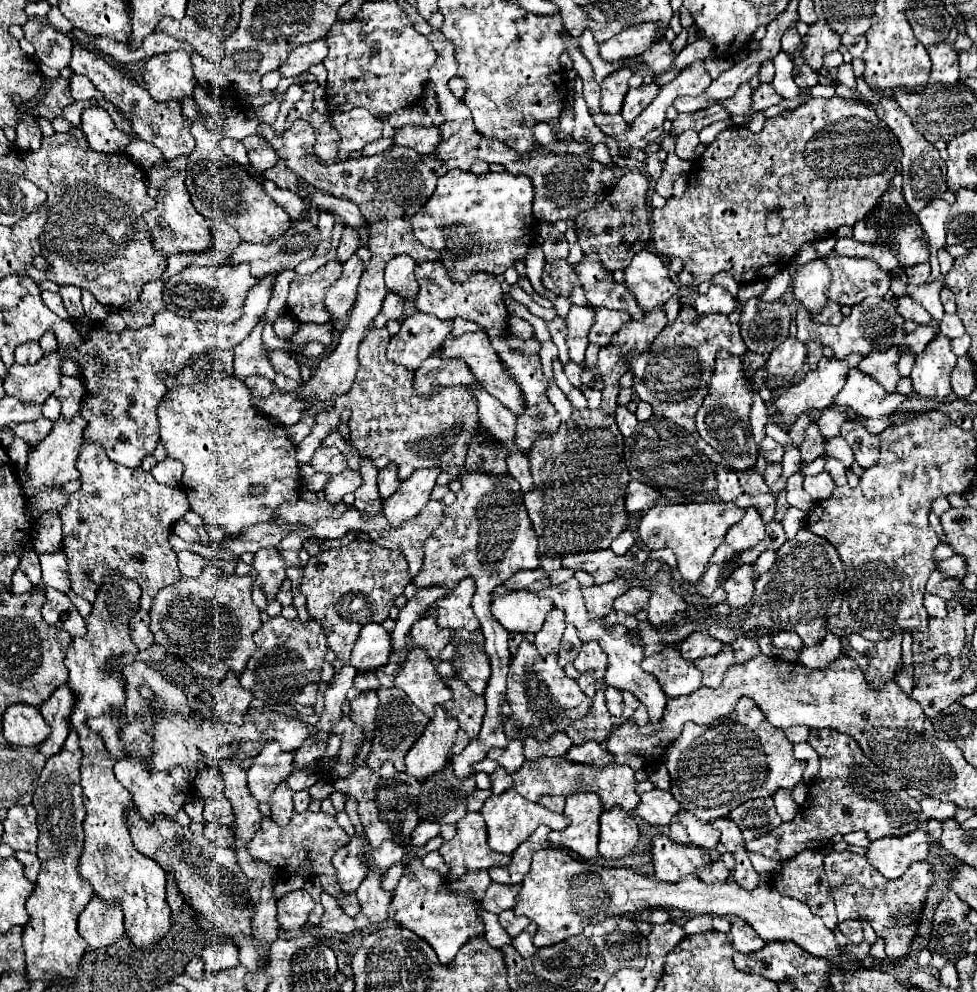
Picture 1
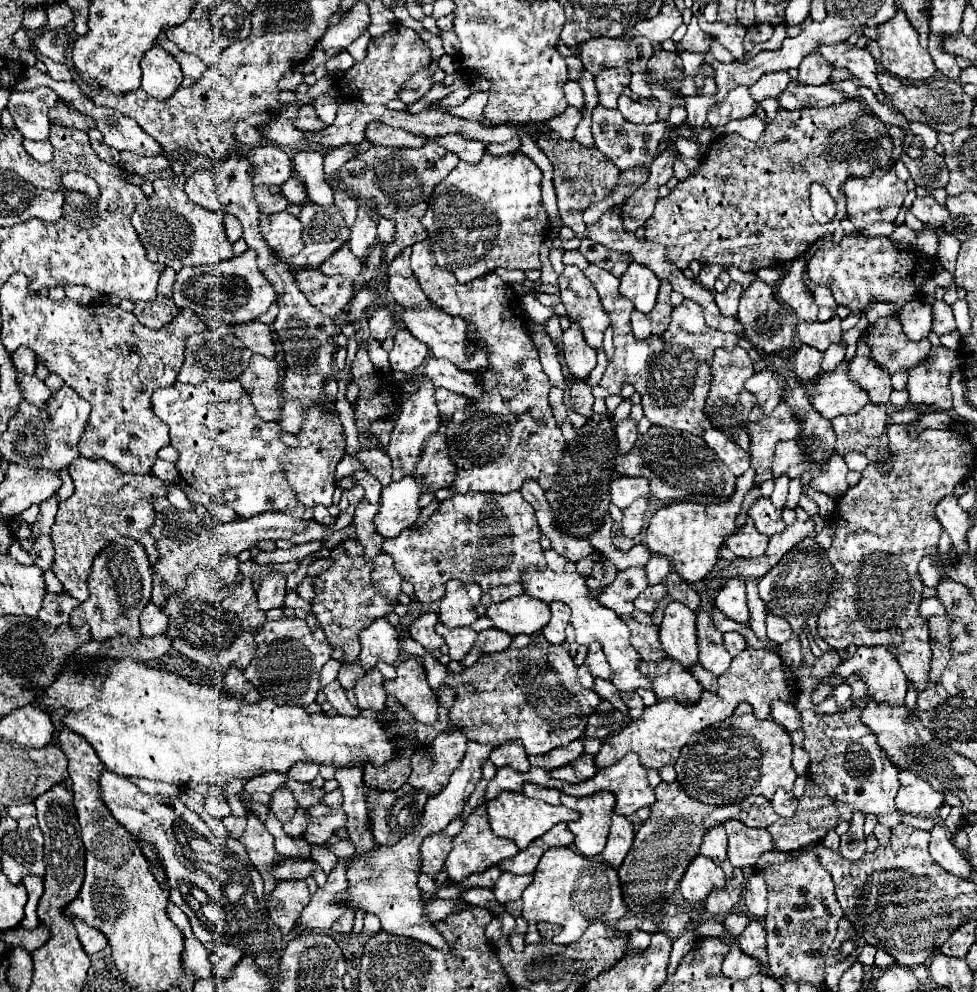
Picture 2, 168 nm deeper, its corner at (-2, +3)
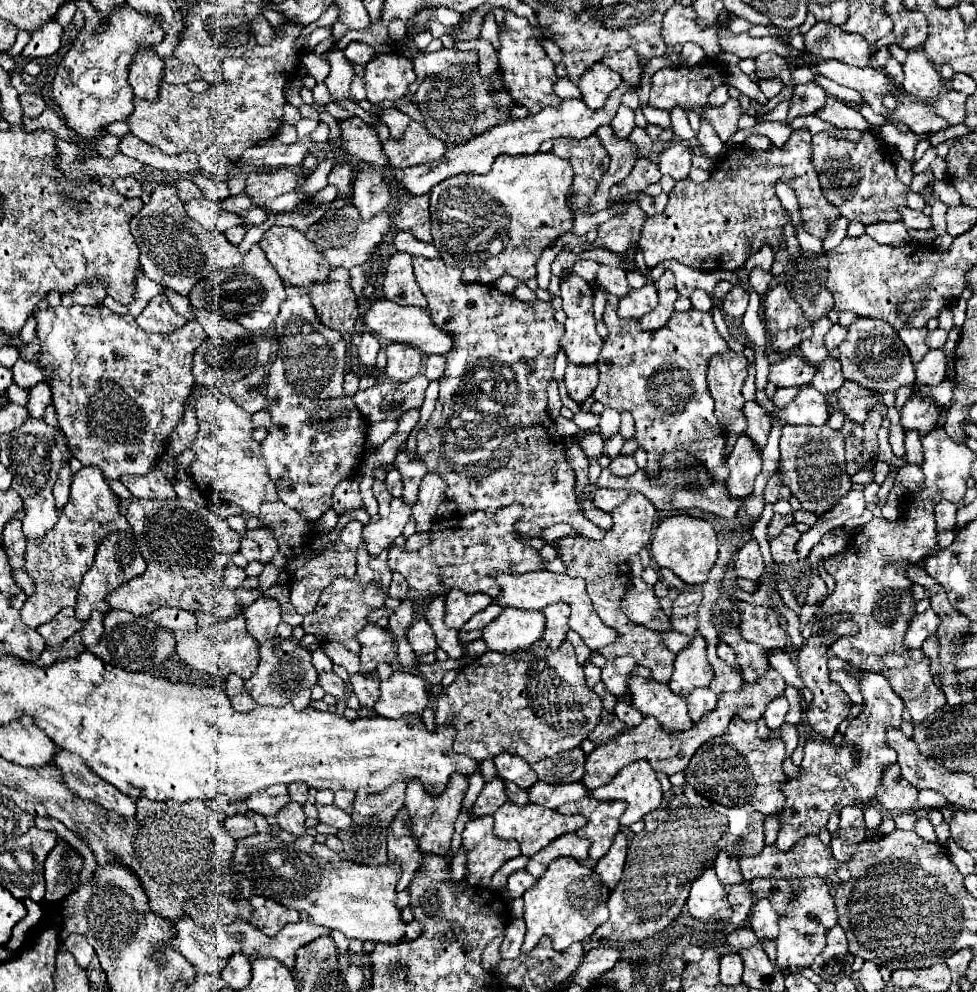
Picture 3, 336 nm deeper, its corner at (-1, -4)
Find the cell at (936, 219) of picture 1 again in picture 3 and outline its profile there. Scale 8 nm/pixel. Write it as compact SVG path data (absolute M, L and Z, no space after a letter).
M904 207L904 209L900 209L900 213L902 213L902 221L904 221L904 225L910 227L910 229L930 229L930 227L932 227L930 217L924 215L924 213L918 211L918 209Z

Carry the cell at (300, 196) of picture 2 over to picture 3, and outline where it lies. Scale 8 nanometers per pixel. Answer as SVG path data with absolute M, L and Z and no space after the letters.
M326 185L324 189L320 189L320 191L312 197L312 205L314 205L314 207L318 207L318 205L324 205L324 203L332 203L332 201L336 199L336 195L338 195L336 187Z

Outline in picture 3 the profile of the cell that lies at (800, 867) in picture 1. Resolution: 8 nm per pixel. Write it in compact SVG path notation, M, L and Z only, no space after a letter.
M812 875L804 879L752 879L748 887L756 897L768 897L780 917L776 965L784 971L790 967L810 967L814 957L826 947L826 933L838 923L836 905L828 883L818 875Z

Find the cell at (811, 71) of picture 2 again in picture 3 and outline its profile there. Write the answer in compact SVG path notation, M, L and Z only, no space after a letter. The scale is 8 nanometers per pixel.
M816 81L798 85L794 89L794 97L790 99L788 121L798 115L812 115L814 111L824 107L824 101L826 101L826 91Z

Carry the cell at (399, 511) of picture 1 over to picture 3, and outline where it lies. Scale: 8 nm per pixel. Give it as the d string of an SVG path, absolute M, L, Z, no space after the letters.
M394 497L390 505L392 505L392 513L386 519L376 521L374 525L366 525L362 531L366 549L370 555L378 555L380 551L388 549L394 543L394 539L402 533L404 525L410 521L412 511L410 511L410 505L404 503L404 499Z

